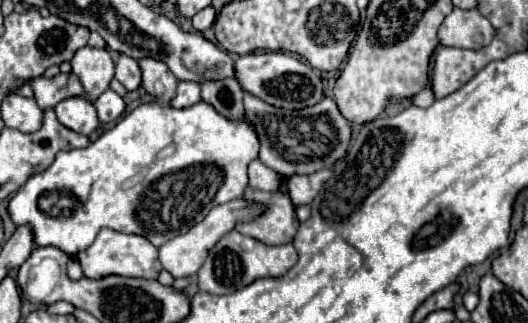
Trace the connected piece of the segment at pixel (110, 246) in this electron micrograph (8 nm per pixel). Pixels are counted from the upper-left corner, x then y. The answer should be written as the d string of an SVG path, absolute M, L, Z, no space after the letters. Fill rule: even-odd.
M103 228L95 242L77 254L79 264L83 266L83 274L87 278L103 278L111 274L131 276L131 278L157 278L161 272L161 262L157 260L157 248L143 236L135 234L121 234L109 228Z

